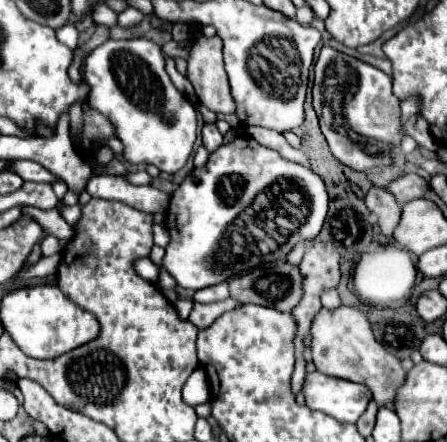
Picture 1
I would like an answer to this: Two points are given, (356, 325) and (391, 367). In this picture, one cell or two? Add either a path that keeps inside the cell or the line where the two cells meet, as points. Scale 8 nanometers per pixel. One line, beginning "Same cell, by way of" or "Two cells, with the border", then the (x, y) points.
Same cell, by way of (371, 349)

